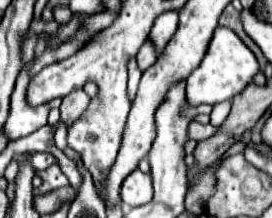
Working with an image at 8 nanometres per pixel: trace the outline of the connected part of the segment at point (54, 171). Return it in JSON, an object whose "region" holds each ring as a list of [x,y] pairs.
{"region":[[[56,164],[42,170],[42,172],[36,172],[36,174],[42,178],[42,186],[36,188],[34,194],[44,194],[48,190],[56,190],[58,186],[68,186],[68,178],[62,174],[60,166],[56,166]]]}

